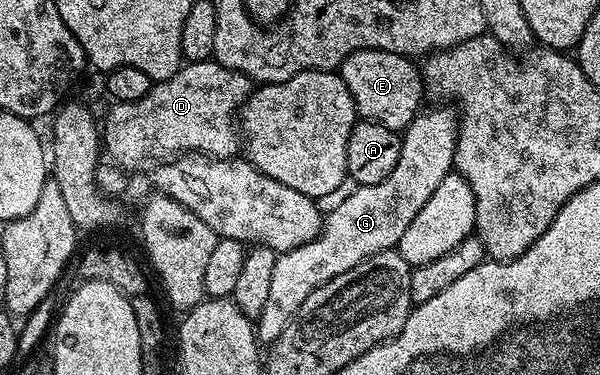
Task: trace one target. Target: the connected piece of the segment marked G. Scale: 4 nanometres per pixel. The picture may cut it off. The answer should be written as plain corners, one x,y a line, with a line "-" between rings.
451,107
431,108
435,109
420,112
402,130
401,159
397,159
397,167
393,167
381,183
358,186
345,203
340,203
332,213
324,216
323,230
312,241
276,256
269,299
265,302
265,311
261,311
257,318
260,342
275,341
277,335
285,331
285,323
293,319
297,307
301,307
317,287
329,283
329,279
337,275
345,275
349,267
357,267
357,263
381,251
396,248
401,235
405,235
405,227
409,227
417,211
429,203
429,195
441,187
441,179
453,171
455,144
459,138
456,110

